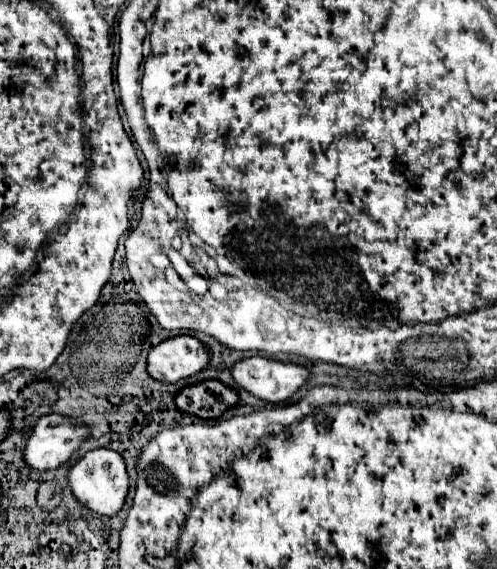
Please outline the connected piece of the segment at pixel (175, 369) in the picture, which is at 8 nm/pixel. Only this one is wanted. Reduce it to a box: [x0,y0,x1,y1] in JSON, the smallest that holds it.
[147,336,209,382]

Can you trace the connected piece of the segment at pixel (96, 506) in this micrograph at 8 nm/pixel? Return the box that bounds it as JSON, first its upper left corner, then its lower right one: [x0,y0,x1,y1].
[67,450,129,516]

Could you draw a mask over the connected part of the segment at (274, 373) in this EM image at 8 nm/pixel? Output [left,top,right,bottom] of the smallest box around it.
[231,356,309,402]

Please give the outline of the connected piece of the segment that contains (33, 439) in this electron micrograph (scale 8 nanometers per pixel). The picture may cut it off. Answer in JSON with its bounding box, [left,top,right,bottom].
[23,414,87,470]

